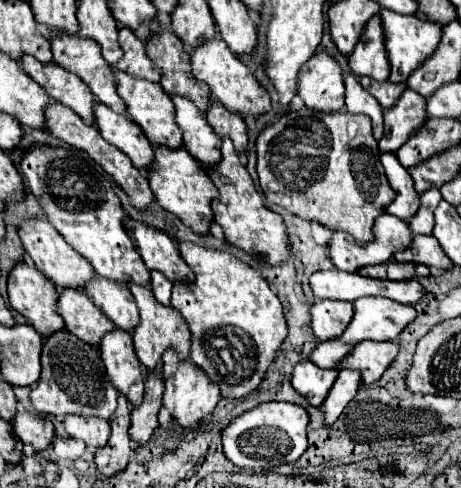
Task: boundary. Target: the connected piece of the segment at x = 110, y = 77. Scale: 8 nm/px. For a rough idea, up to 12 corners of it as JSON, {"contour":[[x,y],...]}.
{"contour":[[50,39],[54,63],[120,115],[126,103],[94,39]]}

